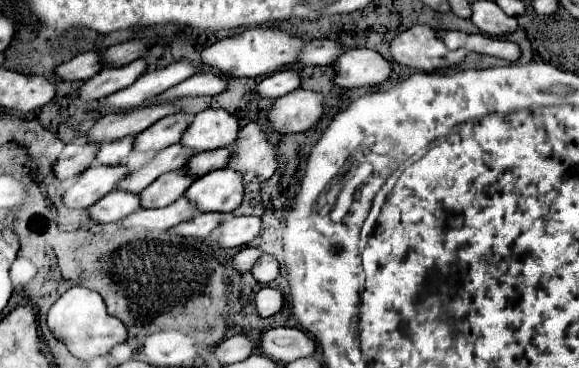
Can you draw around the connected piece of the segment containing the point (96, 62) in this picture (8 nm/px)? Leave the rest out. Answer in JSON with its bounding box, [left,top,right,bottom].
[55,51,103,79]

